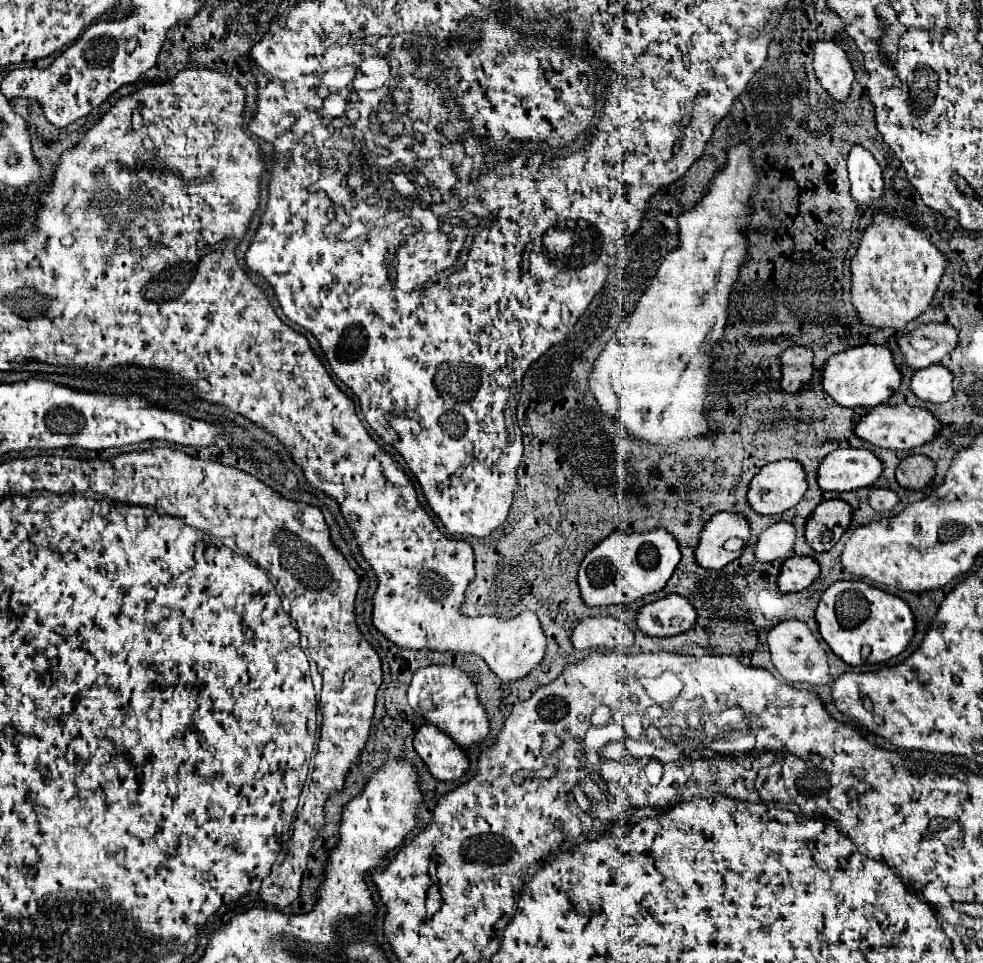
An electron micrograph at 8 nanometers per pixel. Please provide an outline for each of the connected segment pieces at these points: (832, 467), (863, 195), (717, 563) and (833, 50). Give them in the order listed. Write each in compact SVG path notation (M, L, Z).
M838 448L830 452L818 468L822 490L850 492L872 486L884 470L882 460L868 448Z
M860 144L852 146L848 156L848 174L852 182L852 198L858 204L866 204L874 198L882 196L884 182L882 182L882 170L876 162L876 158Z
M718 512L712 520L704 526L700 534L700 544L696 548L696 562L710 570L720 570L732 560L740 558L742 552L728 552L724 544L728 538L742 538L748 540L750 526L744 516L736 512Z
M818 40L814 46L814 70L818 76L818 82L822 84L822 88L828 90L828 94L834 100L846 100L850 94L850 86L854 82L854 70L852 64L846 56L846 52L832 40Z

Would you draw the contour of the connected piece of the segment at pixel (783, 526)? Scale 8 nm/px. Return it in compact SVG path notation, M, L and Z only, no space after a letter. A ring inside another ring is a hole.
M776 522L760 534L754 554L760 562L774 562L788 558L794 540L796 540L796 526L788 522Z

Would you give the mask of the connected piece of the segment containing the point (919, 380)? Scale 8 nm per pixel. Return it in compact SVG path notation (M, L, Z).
M934 364L924 370L918 370L912 378L910 388L920 400L934 402L934 404L944 404L954 398L954 380L952 372L948 368Z

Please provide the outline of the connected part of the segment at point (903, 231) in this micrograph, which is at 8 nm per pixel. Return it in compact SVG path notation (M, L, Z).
M878 210L872 214L868 228L860 240L856 256L852 258L852 304L860 320L874 328L904 328L910 320L920 316L932 302L942 274L948 266L948 258L928 240L928 236L908 224L906 218Z

